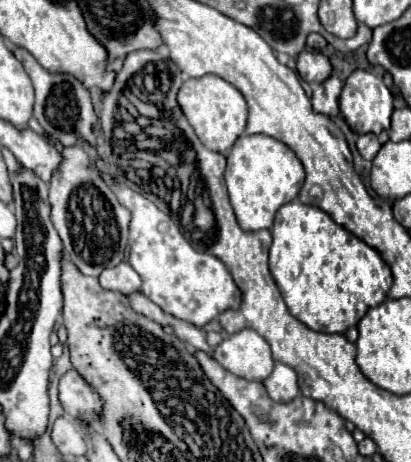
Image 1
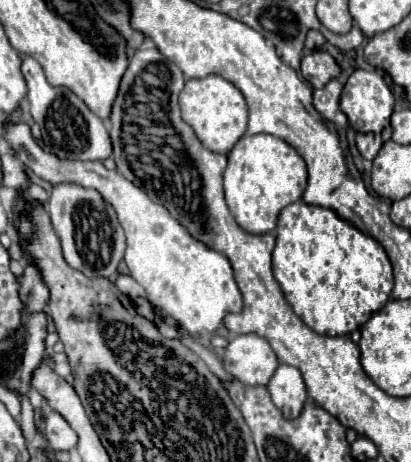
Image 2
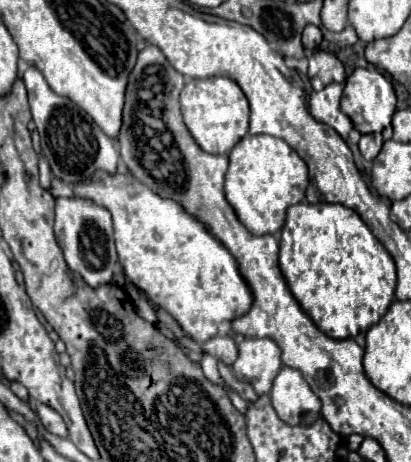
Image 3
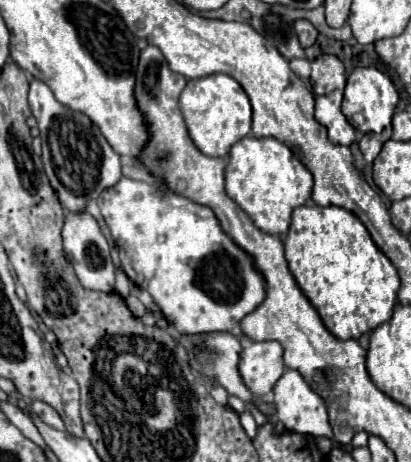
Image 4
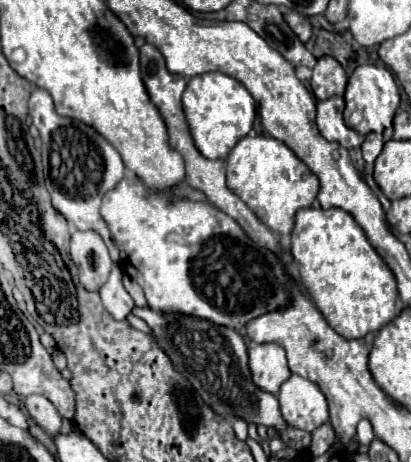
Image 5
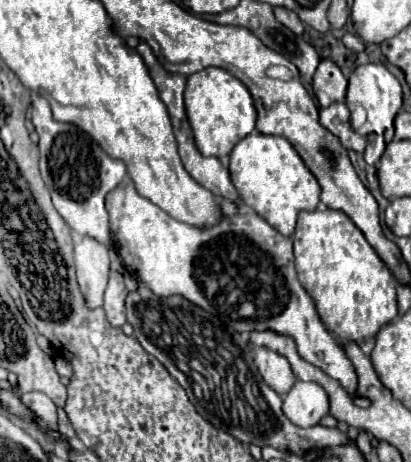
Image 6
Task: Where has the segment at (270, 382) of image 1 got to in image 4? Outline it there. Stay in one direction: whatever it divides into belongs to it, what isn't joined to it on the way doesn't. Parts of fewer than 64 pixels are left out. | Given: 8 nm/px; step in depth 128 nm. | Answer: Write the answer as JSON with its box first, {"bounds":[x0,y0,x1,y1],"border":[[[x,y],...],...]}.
{"bounds":[274,370,332,438],"border":[[[286,370],[276,382],[274,404],[276,416],[286,426],[286,430],[332,438],[324,400],[312,392],[312,388],[308,388],[296,370]]]}

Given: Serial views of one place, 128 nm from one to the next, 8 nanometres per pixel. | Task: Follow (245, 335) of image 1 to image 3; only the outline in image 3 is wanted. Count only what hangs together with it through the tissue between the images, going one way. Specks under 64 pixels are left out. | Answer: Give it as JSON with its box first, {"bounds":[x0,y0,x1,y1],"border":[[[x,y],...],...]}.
{"bounds":[232,338,280,396],"border":[[[246,338],[238,346],[238,358],[232,364],[234,376],[240,382],[248,382],[258,396],[270,392],[272,380],[280,368],[280,348],[268,338]]]}

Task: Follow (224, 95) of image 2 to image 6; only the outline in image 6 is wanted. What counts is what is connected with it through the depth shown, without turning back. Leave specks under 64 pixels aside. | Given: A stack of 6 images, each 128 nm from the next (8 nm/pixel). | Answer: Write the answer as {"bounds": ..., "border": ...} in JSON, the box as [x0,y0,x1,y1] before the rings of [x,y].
{"bounds":[184,68,256,156],"border":[[[204,68],[188,76],[184,106],[196,146],[204,156],[228,156],[236,142],[248,136],[256,124],[256,108],[248,88],[222,68]]]}

